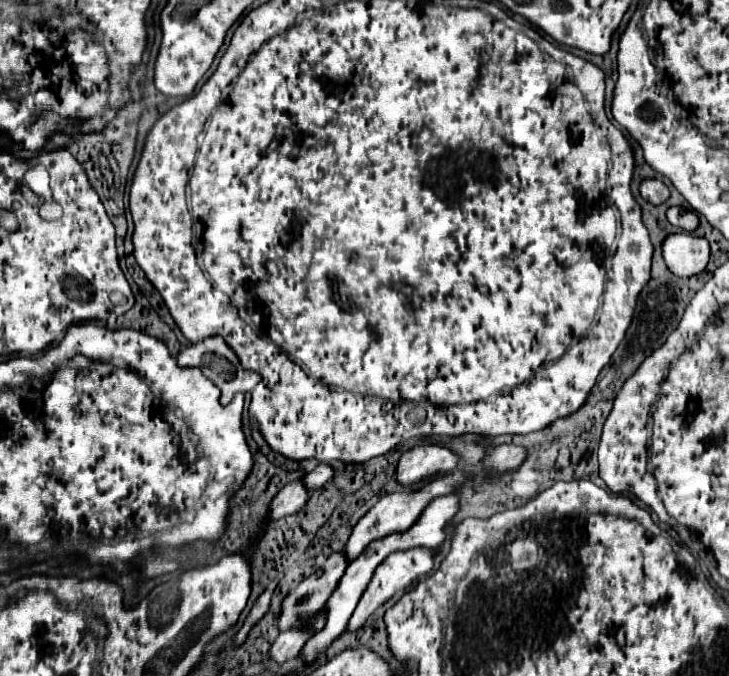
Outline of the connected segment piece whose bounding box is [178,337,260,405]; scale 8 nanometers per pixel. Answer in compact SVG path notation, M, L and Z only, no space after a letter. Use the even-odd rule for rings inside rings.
M210 337L202 343L194 343L194 345L184 347L182 353L178 355L178 365L180 367L198 367L216 387L220 387L220 391L222 391L220 403L222 405L228 405L236 393L248 393L260 383L260 375L244 369L240 365L240 361L236 359L236 353L226 345L226 341L222 337Z

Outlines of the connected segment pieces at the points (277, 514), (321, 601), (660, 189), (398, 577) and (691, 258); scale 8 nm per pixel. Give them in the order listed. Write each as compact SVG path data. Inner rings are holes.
M294 481L288 483L272 501L272 519L280 519L286 515L292 515L300 509L304 509L304 505L308 503L308 489L302 481Z
M344 551L334 553L326 559L324 567L320 567L314 575L304 579L298 587L294 587L282 603L282 615L278 619L280 631L286 631L298 625L298 617L304 613L314 613L322 609L332 595L332 589L340 583L344 569L348 567L348 557Z
M646 179L640 185L640 195L652 205L662 205L670 199L670 189L660 179Z
M406 549L406 551L396 551L392 553L384 563L378 565L368 589L364 591L364 595L360 597L358 601L358 607L354 609L352 617L350 617L350 623L348 623L348 631L356 631L364 625L364 621L380 607L384 605L396 591L402 591L404 587L408 587L414 579L430 573L434 569L434 559L438 555L440 549Z
M692 233L668 235L664 245L664 261L678 277L692 277L706 269L710 261L710 245L706 239Z

